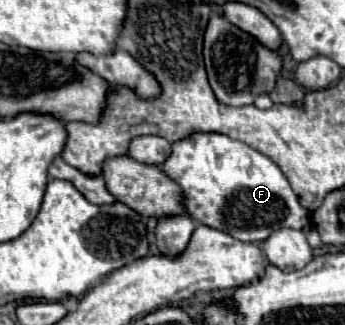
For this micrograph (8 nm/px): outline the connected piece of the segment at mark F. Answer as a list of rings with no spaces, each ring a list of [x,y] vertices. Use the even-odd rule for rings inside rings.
[[[187,136],[173,144],[173,152],[161,168],[185,192],[185,206],[191,216],[237,240],[259,242],[279,228],[303,230],[309,224],[309,210],[301,206],[281,168],[269,156],[229,136]]]

